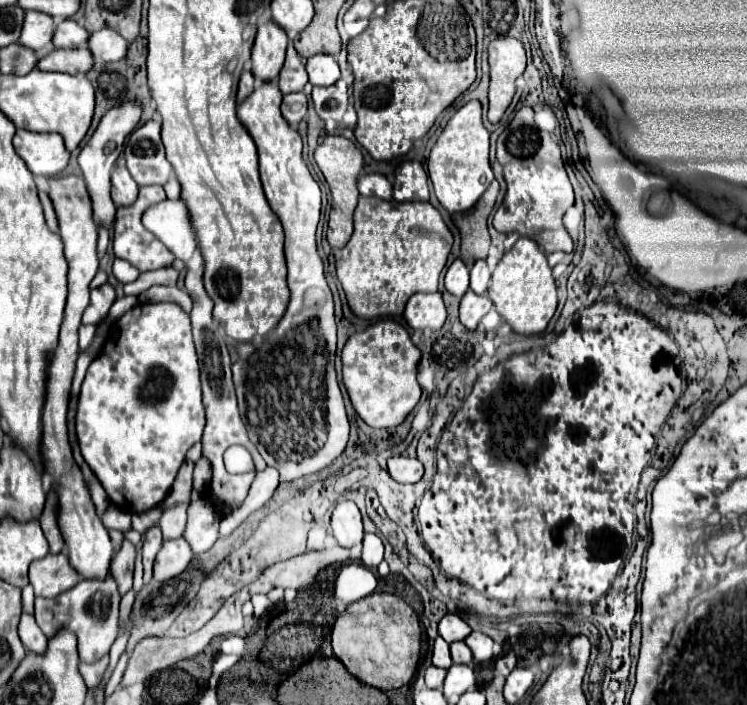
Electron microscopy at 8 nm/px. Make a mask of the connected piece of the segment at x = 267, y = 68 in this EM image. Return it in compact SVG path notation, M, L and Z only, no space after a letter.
M270 19L258 25L256 41L252 47L252 75L260 81L274 81L284 63L288 37Z

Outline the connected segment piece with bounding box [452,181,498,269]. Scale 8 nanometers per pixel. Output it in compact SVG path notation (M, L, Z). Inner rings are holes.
M492 181L492 185L486 189L486 193L480 197L480 201L468 209L466 213L454 213L452 221L460 229L462 237L462 261L470 269L478 259L486 259L490 249L490 233L488 233L488 215L496 203L498 195L498 181Z

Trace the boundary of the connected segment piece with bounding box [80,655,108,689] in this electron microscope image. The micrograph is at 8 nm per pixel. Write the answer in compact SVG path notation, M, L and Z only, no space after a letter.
M108 655L98 659L96 663L80 663L80 673L84 675L88 689L92 689L92 687L96 687L100 683L102 673L106 671L106 667L108 667Z

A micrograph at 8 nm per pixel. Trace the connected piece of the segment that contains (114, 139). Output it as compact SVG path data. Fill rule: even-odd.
M140 99L118 103L116 107L112 107L110 111L104 113L104 119L100 121L98 129L94 131L94 135L88 139L88 143L84 145L84 149L78 155L78 163L82 167L82 173L84 173L90 197L92 197L94 219L96 219L98 225L102 225L106 229L112 229L112 219L114 219L114 213L116 213L116 205L110 199L110 173L112 173L112 167L114 167L118 155L122 153L124 139L136 129L140 115L142 115Z

